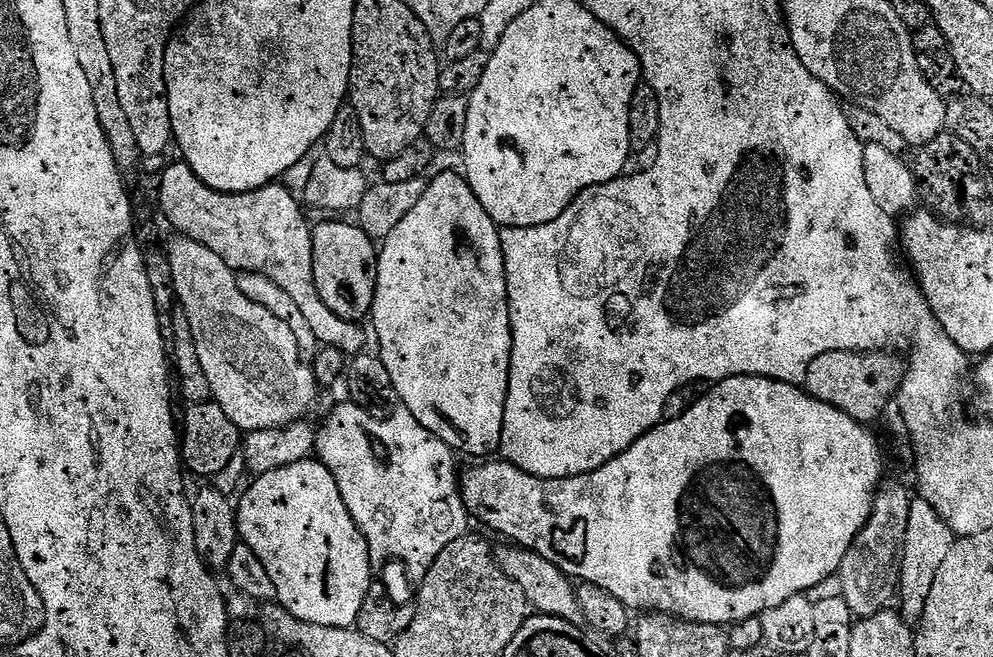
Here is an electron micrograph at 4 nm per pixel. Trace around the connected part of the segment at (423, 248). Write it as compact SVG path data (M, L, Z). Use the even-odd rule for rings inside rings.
M440 170L437 176L430 179L424 185L422 198L418 198L418 206L390 230L390 234L384 237L378 248L376 257L376 293L372 303L370 321L372 328L376 331L376 340L380 343L378 355L382 366L386 366L386 374L398 394L401 405L415 420L430 434L434 434L453 453L464 456L480 456L476 458L488 458L491 452L500 452L502 442L502 422L506 418L508 406L508 375L510 374L510 362L514 355L514 326L510 322L510 310L508 309L508 269L502 254L500 245L501 229L486 214L482 202L472 193L472 188L462 188L458 182L448 182L448 170Z

